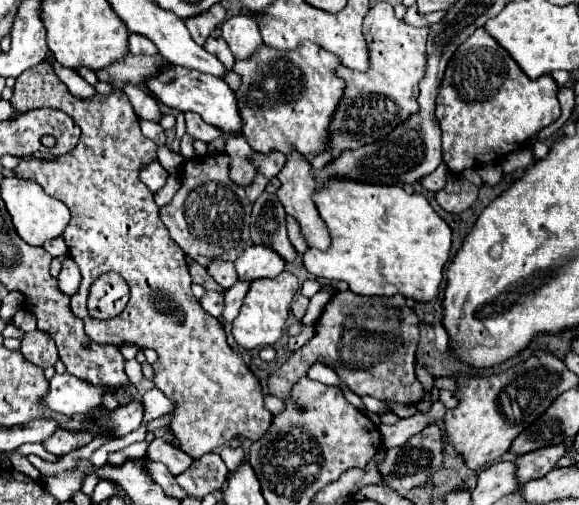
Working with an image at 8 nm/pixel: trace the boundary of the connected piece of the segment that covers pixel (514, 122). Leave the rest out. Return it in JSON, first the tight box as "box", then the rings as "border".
{"box":[436,26,560,172],"border":[[[482,26],[478,28],[464,44],[458,46],[458,50],[454,52],[452,60],[448,62],[448,68],[444,72],[444,78],[442,78],[442,84],[440,84],[440,92],[438,92],[438,98],[436,98],[436,118],[440,122],[440,128],[442,128],[442,154],[444,154],[444,162],[448,164],[448,168],[452,172],[462,172],[466,168],[474,168],[478,164],[484,164],[484,162],[498,162],[502,160],[504,156],[508,156],[510,152],[514,152],[516,148],[520,148],[522,144],[526,144],[526,140],[530,140],[538,130],[542,130],[544,126],[552,124],[554,120],[560,118],[560,104],[558,104],[558,84],[552,76],[540,76],[538,80],[530,80],[524,70],[520,70],[520,66],[514,62],[514,58],[496,42],[496,38],[492,34],[488,34],[488,30]]]}

